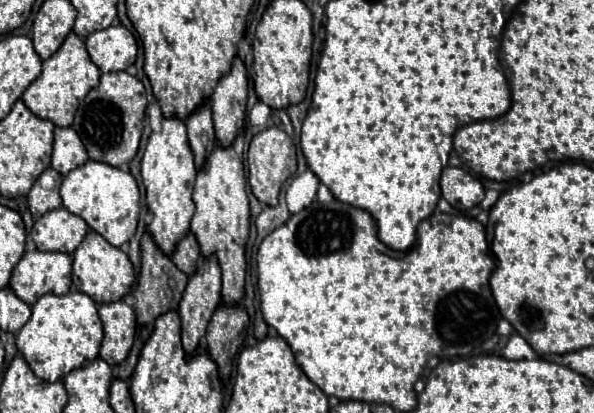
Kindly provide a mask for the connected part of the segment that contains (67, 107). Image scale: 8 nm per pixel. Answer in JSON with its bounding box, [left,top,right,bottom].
[21,33,101,127]

